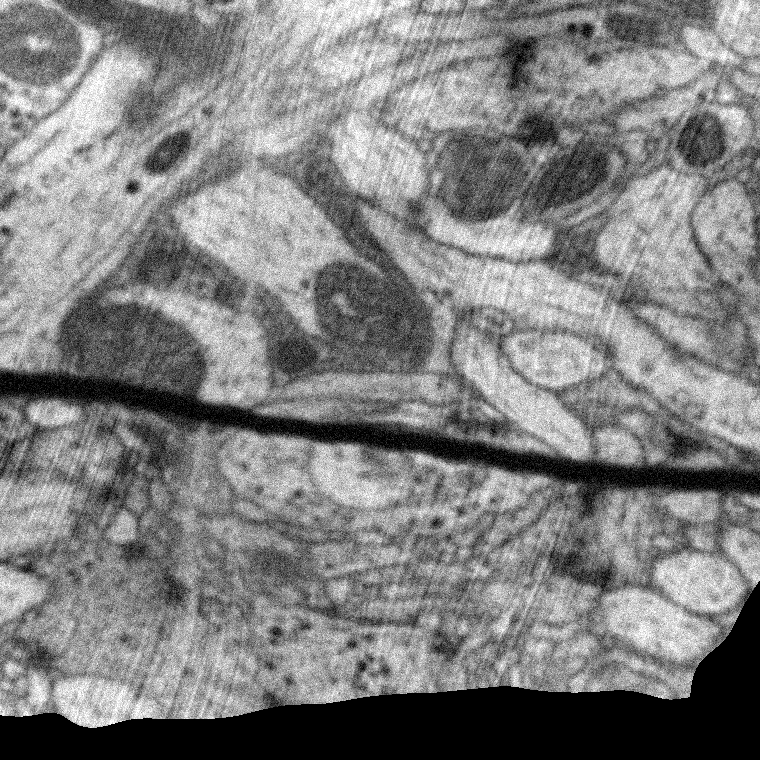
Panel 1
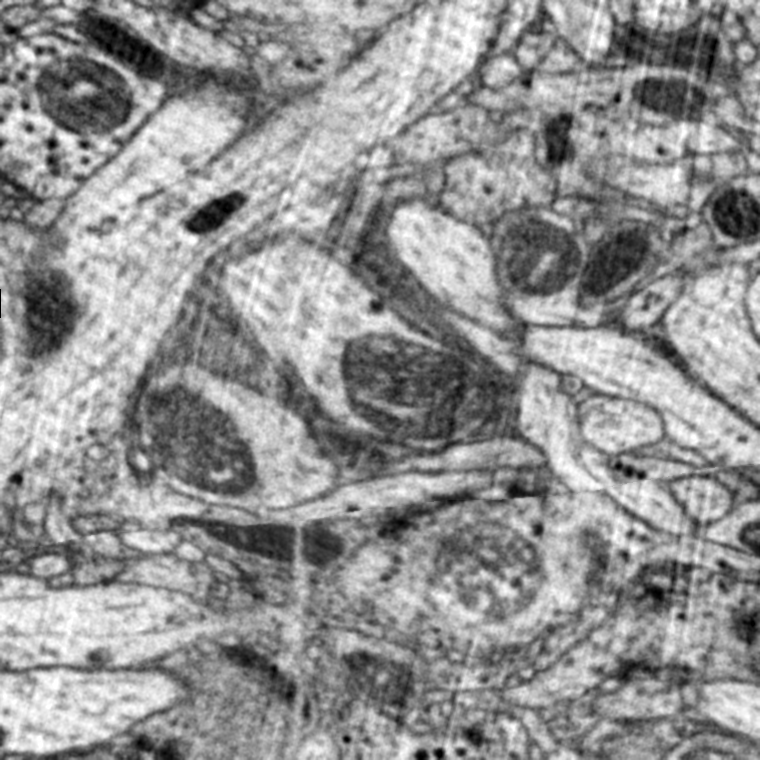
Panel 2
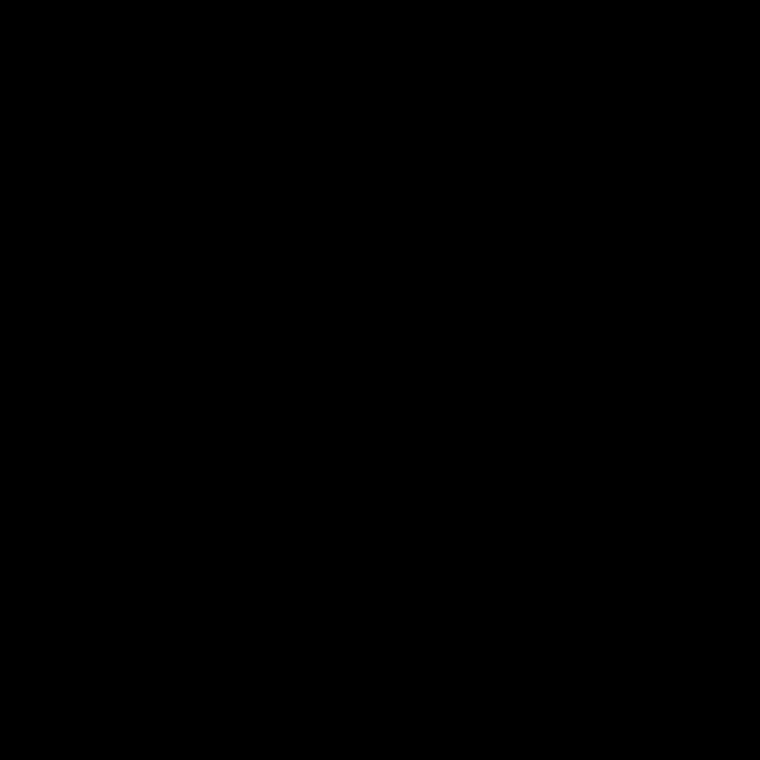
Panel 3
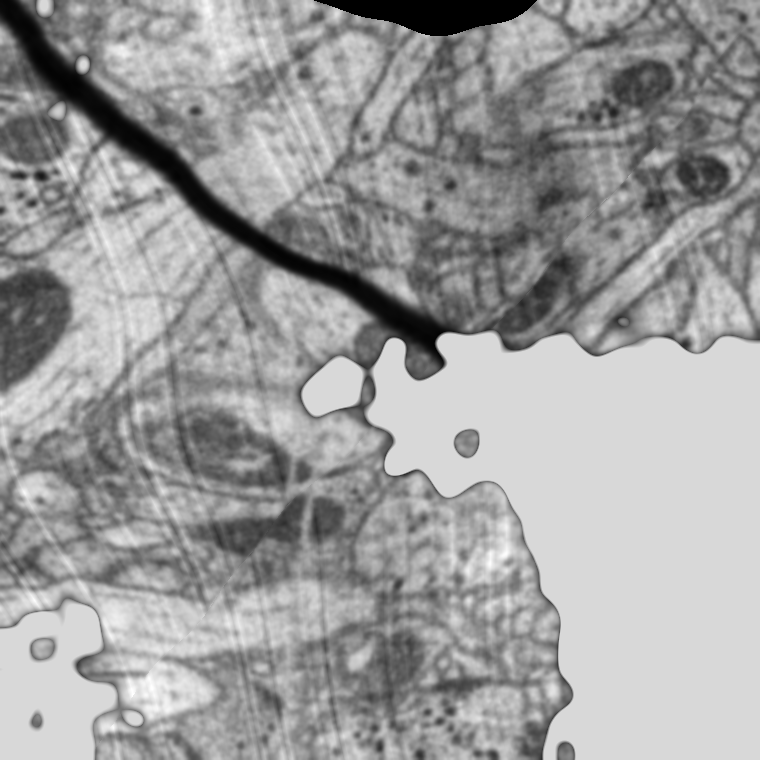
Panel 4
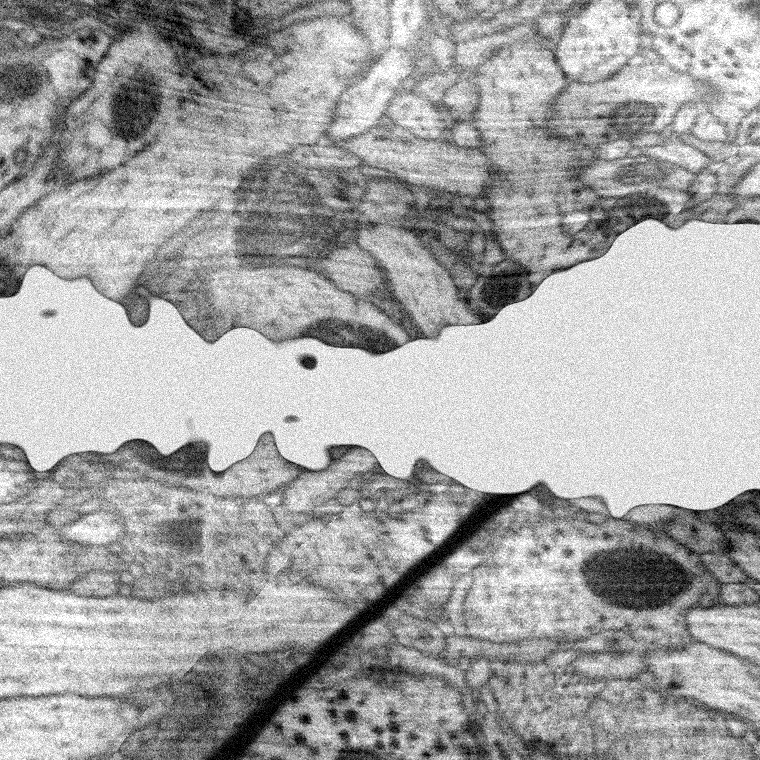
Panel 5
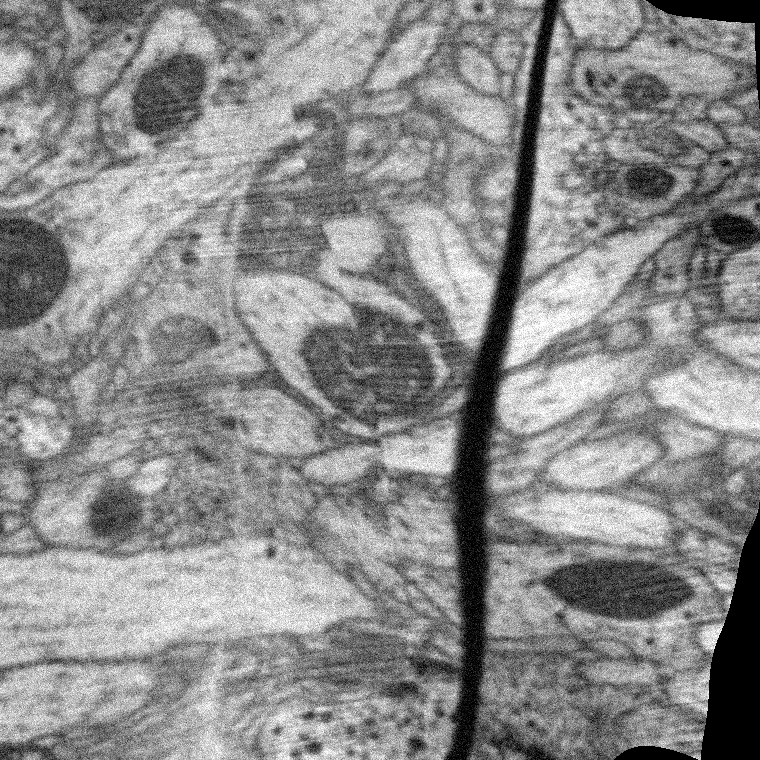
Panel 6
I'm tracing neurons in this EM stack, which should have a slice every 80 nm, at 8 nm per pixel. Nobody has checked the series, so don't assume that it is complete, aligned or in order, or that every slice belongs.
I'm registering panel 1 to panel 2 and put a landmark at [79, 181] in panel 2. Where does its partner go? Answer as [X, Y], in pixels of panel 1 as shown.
[28, 129]

